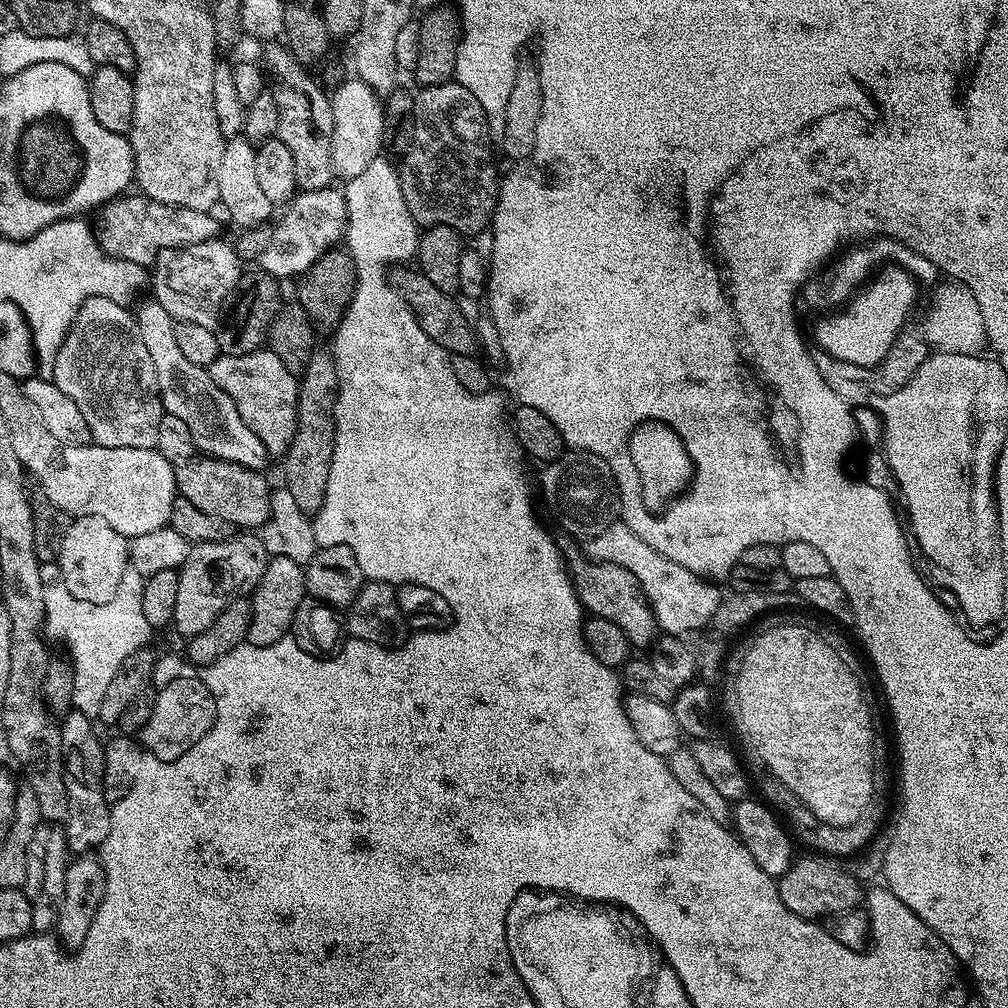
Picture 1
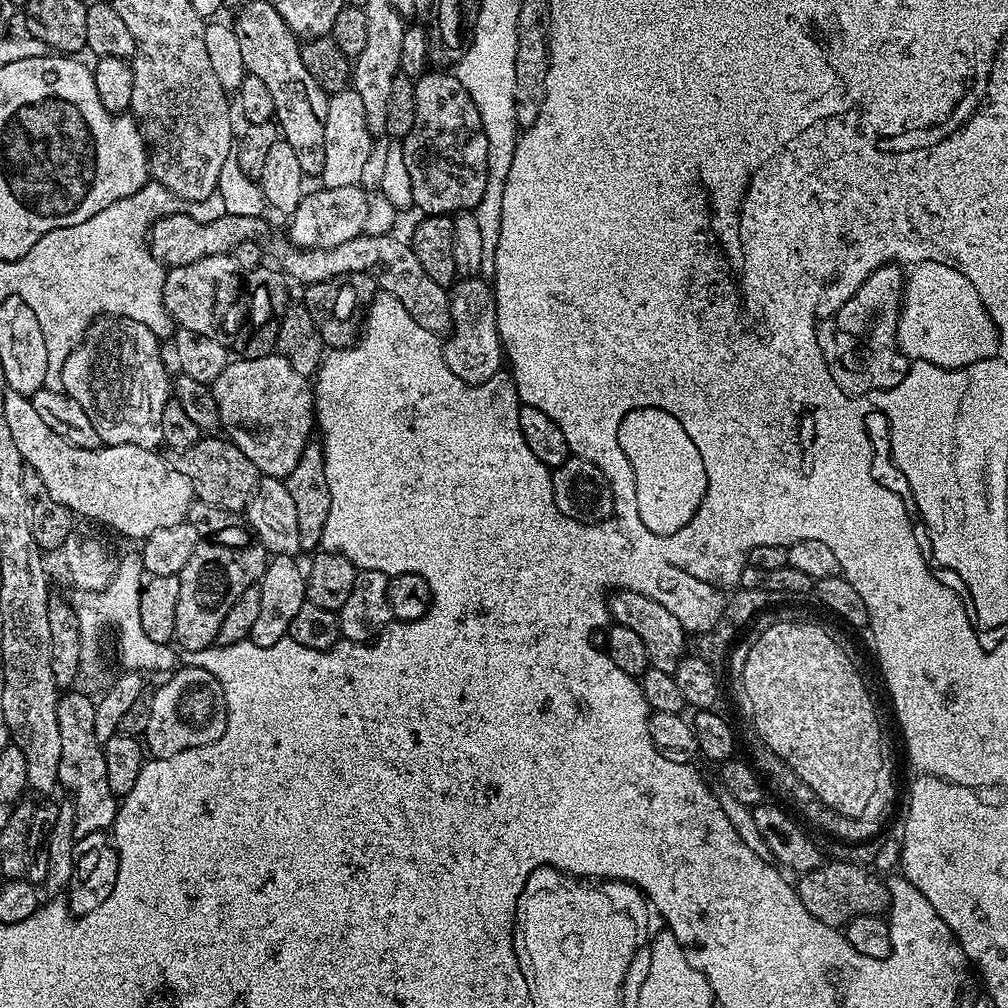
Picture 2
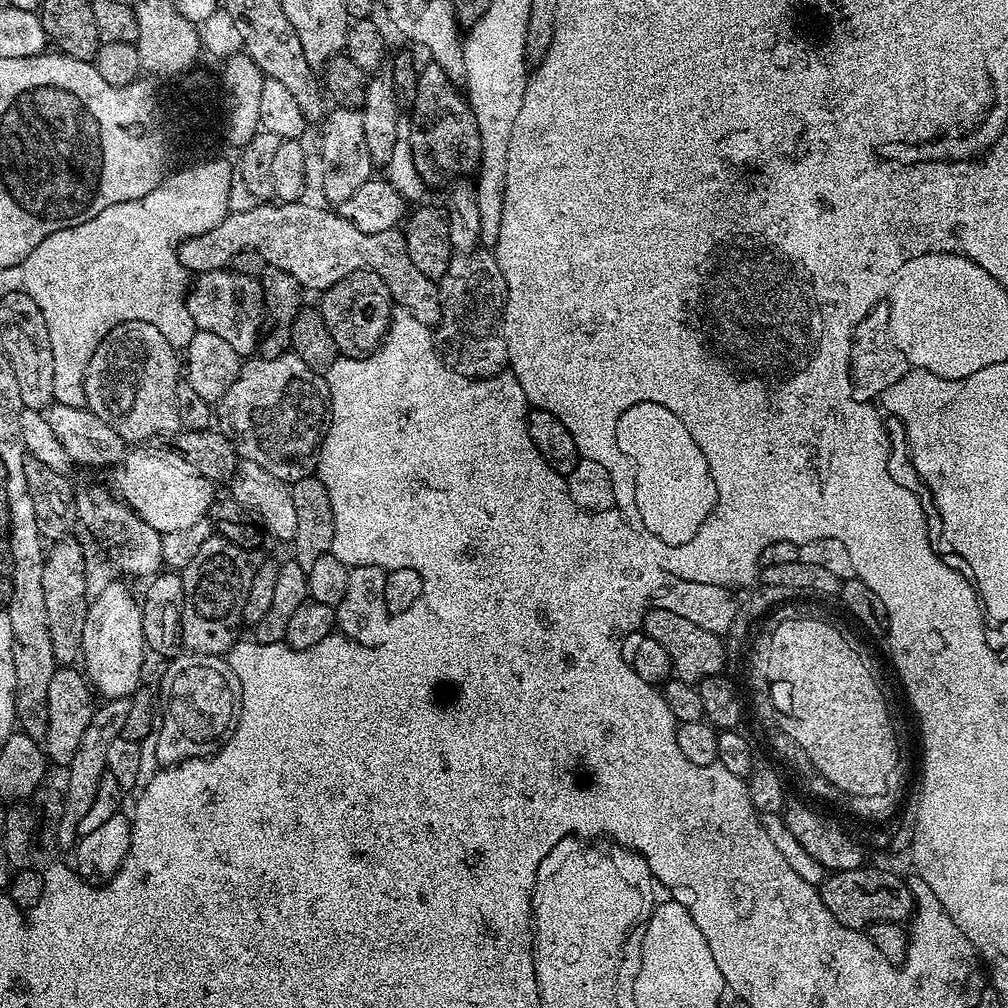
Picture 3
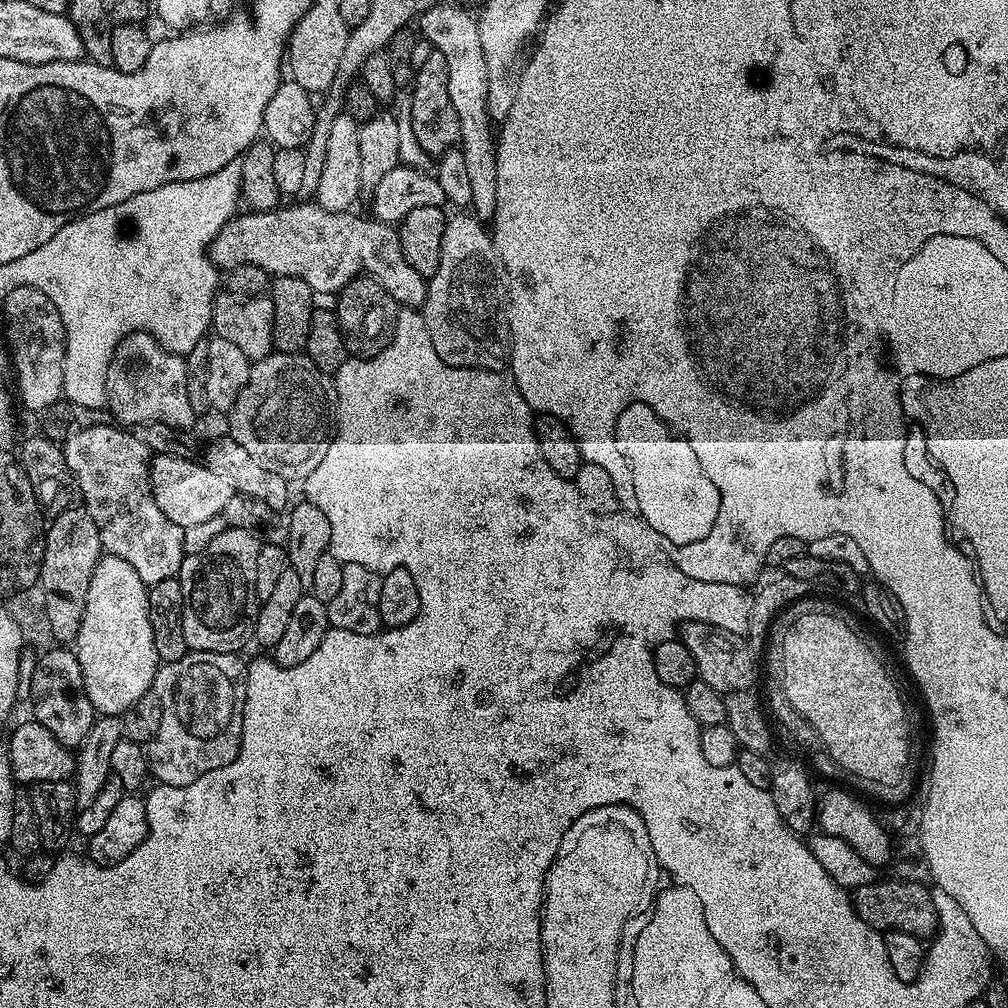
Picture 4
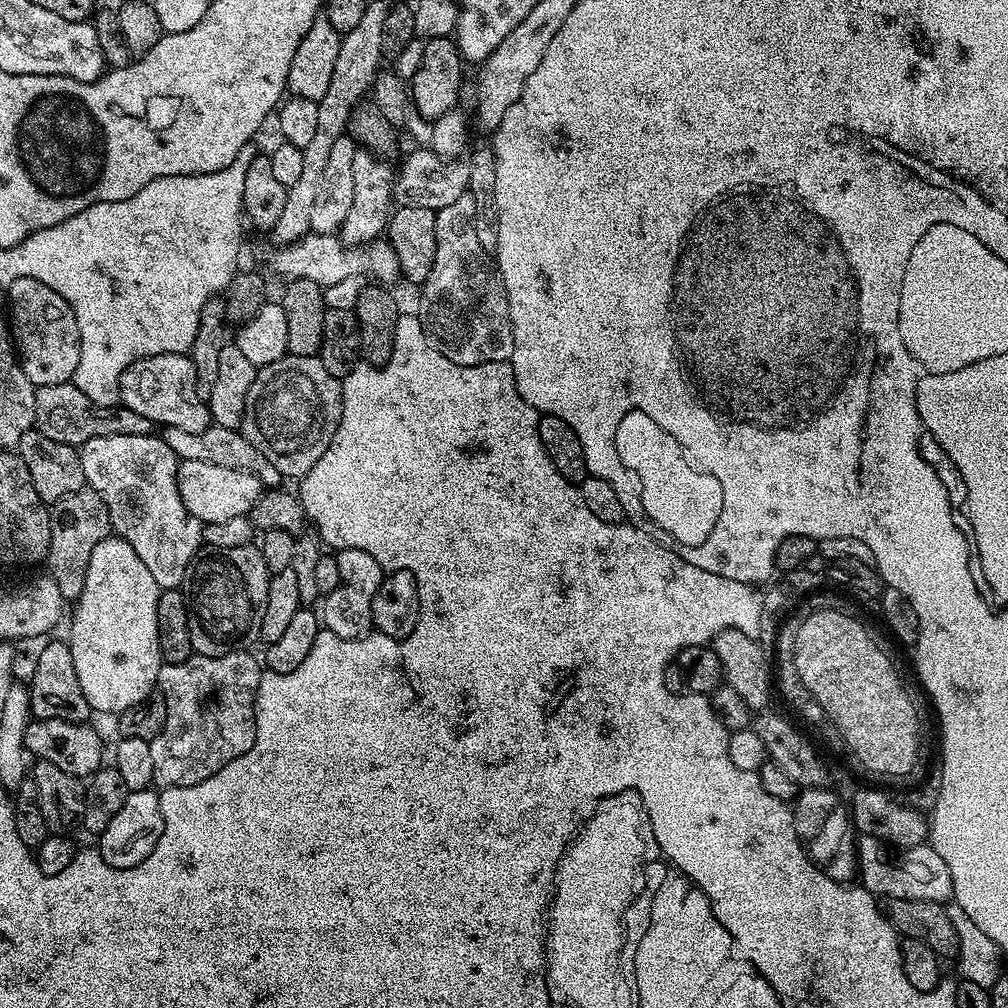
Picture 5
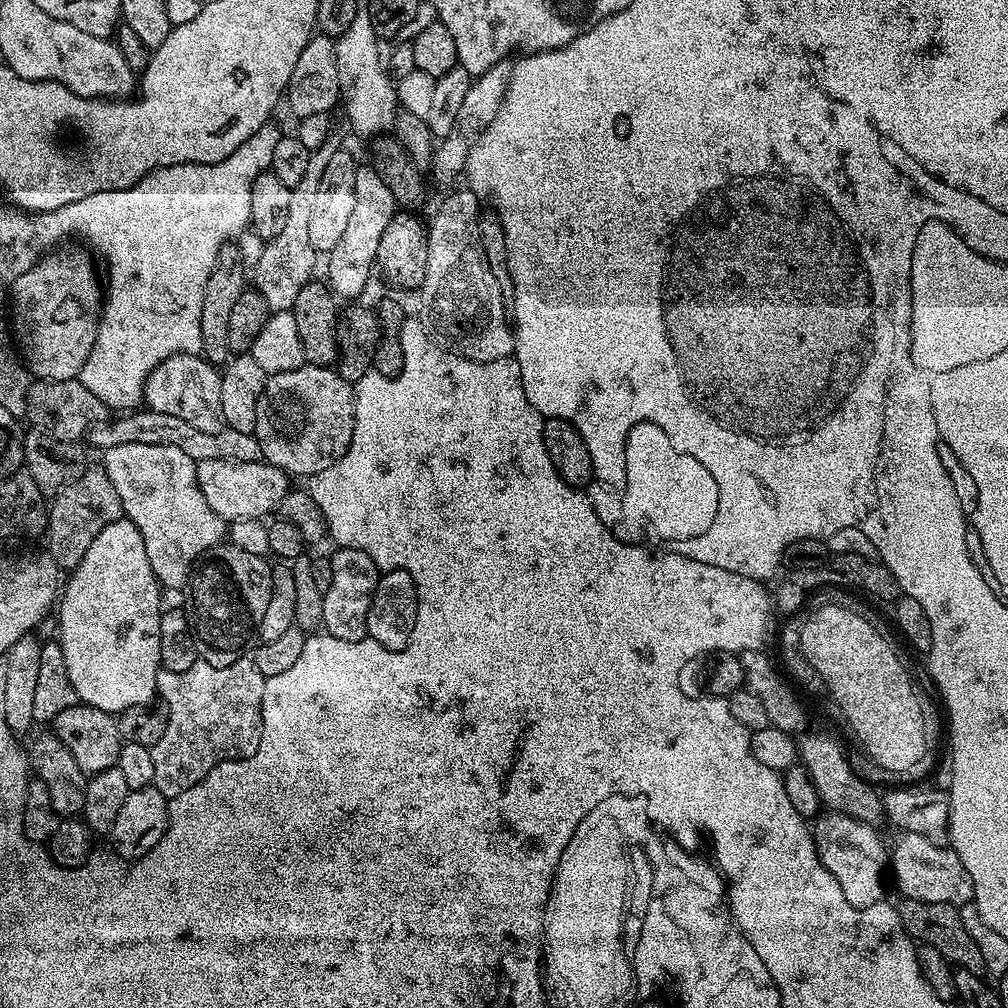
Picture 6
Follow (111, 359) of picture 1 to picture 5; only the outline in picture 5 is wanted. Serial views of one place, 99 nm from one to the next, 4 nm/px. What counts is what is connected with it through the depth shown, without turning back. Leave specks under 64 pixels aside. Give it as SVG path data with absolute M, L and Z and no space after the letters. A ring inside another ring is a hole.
M185 353L158 354L134 362L121 376L119 403L134 414L142 414L142 418L150 418L153 425L190 430L190 434L198 434L212 424L208 401L198 394L194 362Z

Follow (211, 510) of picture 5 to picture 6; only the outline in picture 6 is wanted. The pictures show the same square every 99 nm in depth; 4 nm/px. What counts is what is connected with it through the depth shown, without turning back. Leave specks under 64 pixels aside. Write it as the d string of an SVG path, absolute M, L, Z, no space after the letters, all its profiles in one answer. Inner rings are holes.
M263 459L250 462L202 460L196 465L196 477L202 498L206 498L206 504L225 522L267 517L267 512L275 513L279 509L290 491L288 473Z

